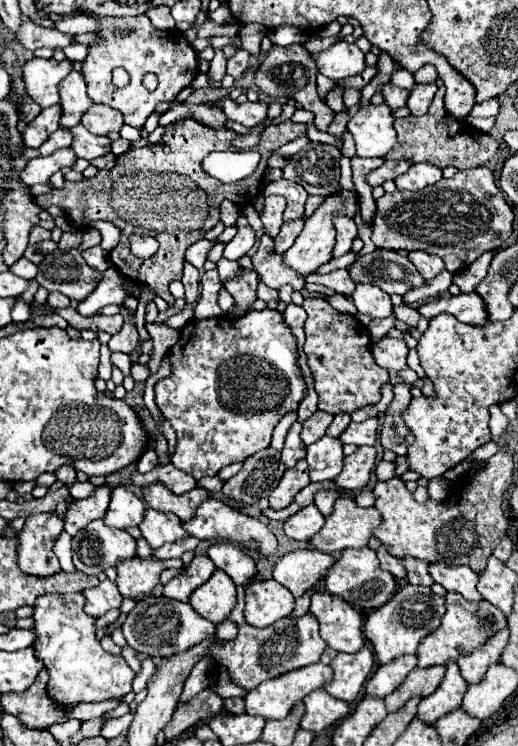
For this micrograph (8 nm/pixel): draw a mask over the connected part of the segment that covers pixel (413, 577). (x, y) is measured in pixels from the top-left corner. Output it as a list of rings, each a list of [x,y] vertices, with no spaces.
[[[406,556],[406,558],[402,560],[402,564],[404,564],[406,572],[408,572],[406,580],[408,580],[410,584],[432,586],[432,578],[430,578],[430,574],[428,574],[428,564],[424,564],[422,560],[416,560],[416,558],[412,558],[412,556]]]

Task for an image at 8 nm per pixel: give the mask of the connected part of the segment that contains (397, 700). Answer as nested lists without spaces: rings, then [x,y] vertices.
[[[432,666],[432,668],[414,668],[404,684],[400,684],[400,688],[396,688],[396,692],[392,692],[392,696],[386,696],[386,708],[388,712],[396,712],[398,708],[402,708],[412,696],[420,694],[420,696],[428,696],[432,694],[438,684],[444,678],[446,668],[444,666]]]

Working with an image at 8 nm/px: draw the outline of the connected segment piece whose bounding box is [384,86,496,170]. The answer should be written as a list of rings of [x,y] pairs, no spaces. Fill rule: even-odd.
[[[444,86],[438,88],[430,110],[424,116],[406,116],[396,118],[394,128],[398,134],[398,144],[384,156],[384,160],[410,160],[410,162],[430,162],[438,168],[454,166],[458,170],[482,166],[496,154],[496,142],[492,136],[477,131],[466,120],[458,120],[444,110]]]

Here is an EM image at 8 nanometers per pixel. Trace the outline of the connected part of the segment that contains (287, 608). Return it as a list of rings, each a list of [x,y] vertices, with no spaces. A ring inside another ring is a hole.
[[[256,580],[246,588],[244,618],[254,628],[266,628],[294,610],[294,596],[276,580]]]

